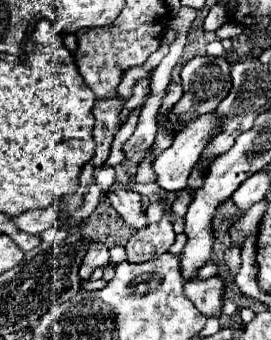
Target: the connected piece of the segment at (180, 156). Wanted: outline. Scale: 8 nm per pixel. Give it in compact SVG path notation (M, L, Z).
M215 112L199 116L193 120L193 124L181 128L175 134L173 144L153 162L157 184L163 190L183 190L187 186L191 168L197 164L203 148L207 146L207 140L211 140L219 128L221 124Z

